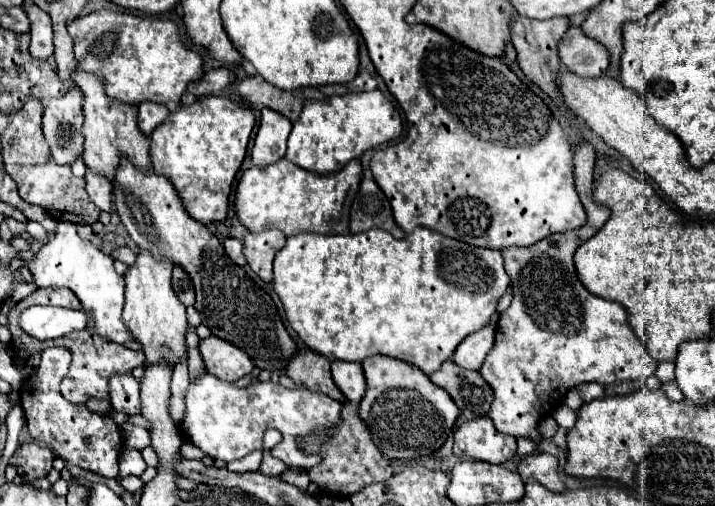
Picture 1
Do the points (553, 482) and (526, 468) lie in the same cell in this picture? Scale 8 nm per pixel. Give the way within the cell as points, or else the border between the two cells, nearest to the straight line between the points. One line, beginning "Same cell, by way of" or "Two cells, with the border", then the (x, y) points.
Same cell, by way of (544, 480), (537, 471)

